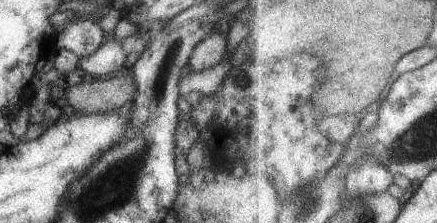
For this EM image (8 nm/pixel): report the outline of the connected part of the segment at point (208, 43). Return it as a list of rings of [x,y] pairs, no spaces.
[[[214,30],[195,46],[186,69],[189,72],[199,73],[218,66],[224,60],[229,46],[230,42],[225,40],[225,32],[219,34]]]

